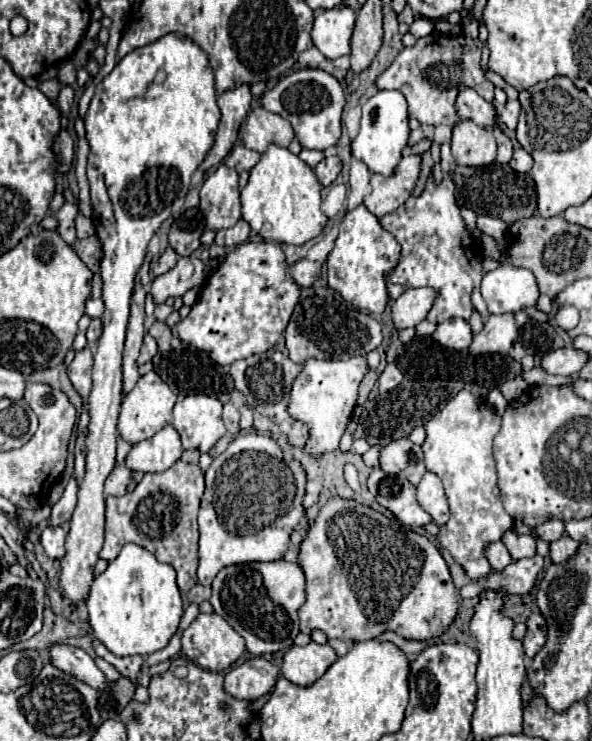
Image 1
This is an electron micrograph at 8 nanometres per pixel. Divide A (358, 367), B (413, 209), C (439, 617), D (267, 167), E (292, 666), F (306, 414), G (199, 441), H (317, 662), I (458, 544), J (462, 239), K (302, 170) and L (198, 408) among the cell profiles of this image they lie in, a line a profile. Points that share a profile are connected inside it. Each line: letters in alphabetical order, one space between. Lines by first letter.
A F
B J
C
D K
E H
G L
I

